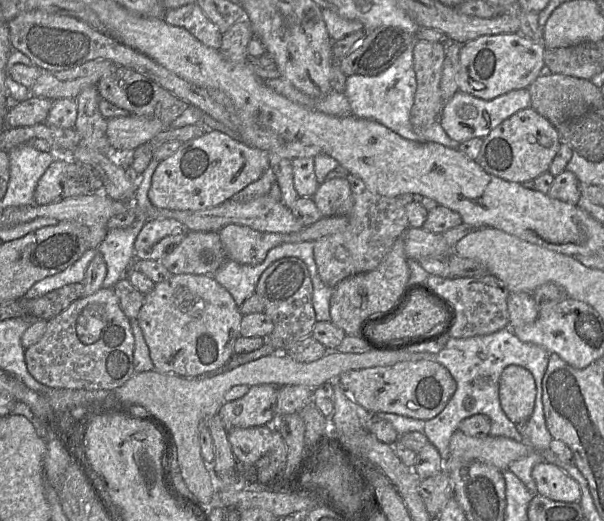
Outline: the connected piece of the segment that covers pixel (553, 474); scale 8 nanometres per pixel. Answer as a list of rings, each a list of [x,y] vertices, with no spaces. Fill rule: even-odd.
[[[543,461],[533,467],[532,477],[537,486],[537,494],[554,501],[579,503],[580,486],[562,468]]]

